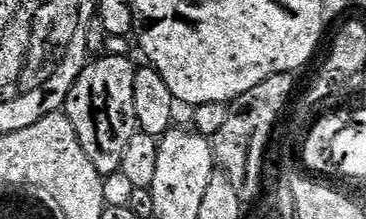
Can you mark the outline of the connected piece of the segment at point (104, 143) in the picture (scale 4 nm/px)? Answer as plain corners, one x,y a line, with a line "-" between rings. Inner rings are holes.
105,54
91,59
70,87
64,105
66,116
72,122
72,130
76,130
76,138
80,138
84,154
88,154
88,162
96,166
103,178
110,178
113,172
115,175
121,169
124,146
128,146
138,123
136,101
132,99
136,64
132,61
130,56

